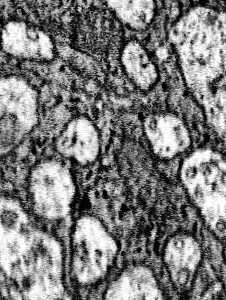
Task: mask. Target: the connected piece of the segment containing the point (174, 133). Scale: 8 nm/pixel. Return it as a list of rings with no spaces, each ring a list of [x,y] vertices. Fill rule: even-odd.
[[[173,111],[167,113],[153,113],[151,121],[143,123],[145,137],[149,141],[151,153],[157,159],[169,161],[175,155],[187,153],[191,147],[191,135],[181,117],[177,117]],[[155,121],[155,127],[153,127]]]

